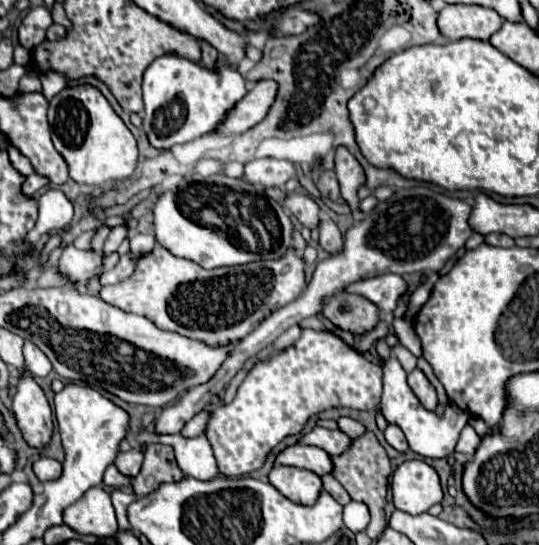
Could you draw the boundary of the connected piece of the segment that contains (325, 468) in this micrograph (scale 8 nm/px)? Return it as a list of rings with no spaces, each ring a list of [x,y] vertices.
[[[295,444],[295,446],[283,448],[275,456],[275,466],[281,466],[281,464],[305,468],[305,470],[315,472],[317,476],[329,474],[333,470],[333,462],[325,450],[321,450],[317,446],[305,446],[305,444]]]

